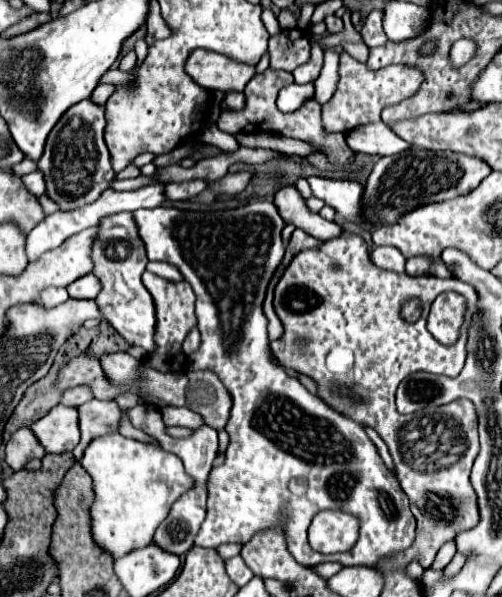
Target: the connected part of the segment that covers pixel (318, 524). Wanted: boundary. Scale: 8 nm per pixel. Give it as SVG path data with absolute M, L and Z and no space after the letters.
M339 510L317 513L308 529L308 541L313 550L323 554L345 552L357 540L359 521Z

